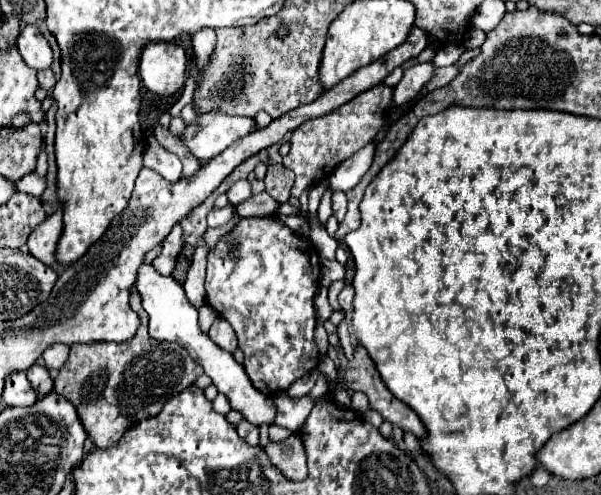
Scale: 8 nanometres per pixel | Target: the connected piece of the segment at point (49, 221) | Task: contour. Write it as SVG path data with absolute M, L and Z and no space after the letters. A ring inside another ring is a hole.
M58 205L57 211L53 215L49 215L41 225L37 225L27 241L29 253L33 257L37 257L41 263L45 265L55 265L55 245L59 241L63 229L63 207Z

